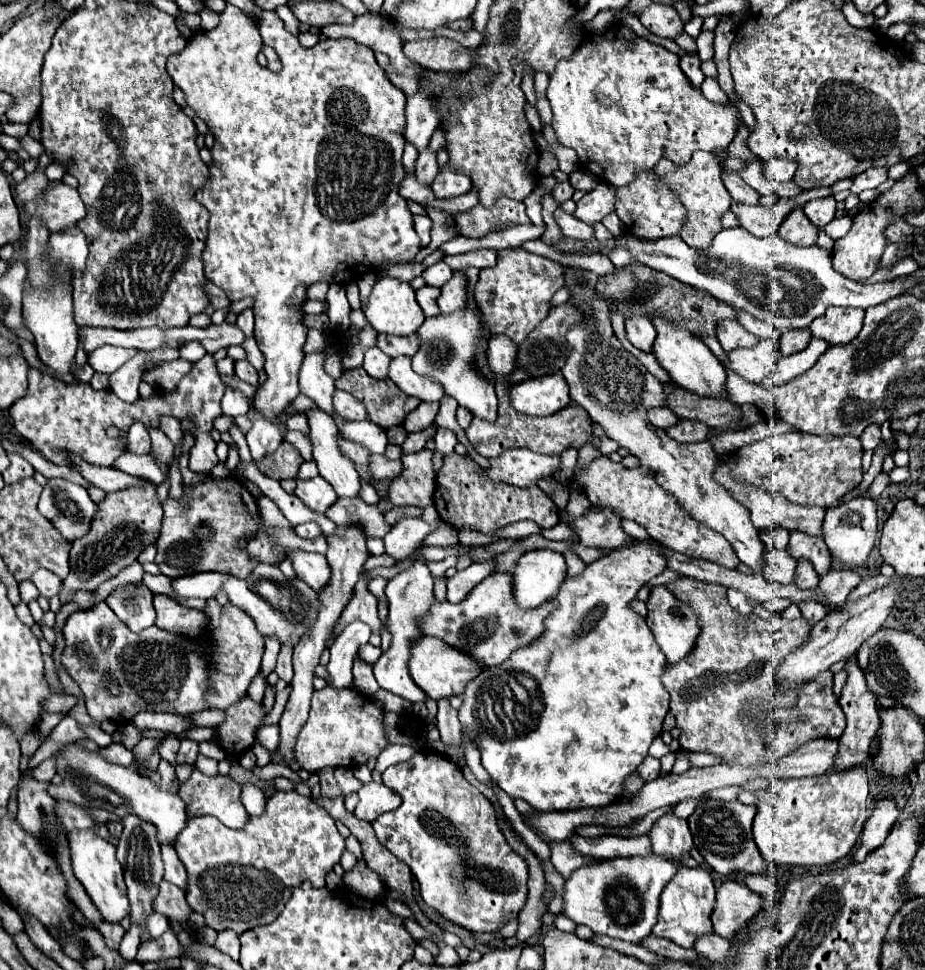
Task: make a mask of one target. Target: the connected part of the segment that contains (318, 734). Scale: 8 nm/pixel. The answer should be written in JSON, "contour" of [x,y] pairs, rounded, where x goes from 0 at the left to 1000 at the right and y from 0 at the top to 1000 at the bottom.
{"contour":[[[351,708],[338,714],[336,735],[319,764],[319,785],[330,795],[345,795],[354,789],[379,789],[386,782],[399,782],[402,770],[419,767],[414,758],[414,735],[403,727],[401,719],[379,710]]]}

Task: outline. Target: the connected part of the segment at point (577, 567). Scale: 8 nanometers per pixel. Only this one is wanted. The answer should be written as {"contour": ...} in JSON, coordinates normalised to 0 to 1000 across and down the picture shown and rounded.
{"contour":[[[611,568],[611,578],[613,578],[613,585],[615,585],[615,593],[625,593],[632,587],[632,580],[630,580],[630,576],[624,572],[624,570],[619,570],[619,568]]]}

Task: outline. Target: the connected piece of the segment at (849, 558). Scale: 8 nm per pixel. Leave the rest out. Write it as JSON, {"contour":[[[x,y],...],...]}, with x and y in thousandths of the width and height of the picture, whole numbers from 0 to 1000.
{"contour":[[[924,512],[911,521],[892,527],[890,558],[901,576],[907,576],[916,582],[933,582],[946,562],[946,554],[948,554],[948,527],[944,514]]]}

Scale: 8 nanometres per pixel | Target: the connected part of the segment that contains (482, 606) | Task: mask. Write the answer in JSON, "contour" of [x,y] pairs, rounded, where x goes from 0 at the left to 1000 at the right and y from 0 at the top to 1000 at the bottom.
{"contour":[[[533,591],[494,624],[485,620],[470,620],[466,628],[455,636],[455,653],[472,657],[485,667],[505,673],[507,677],[518,681],[520,688],[537,688],[557,669],[572,665],[576,659],[581,659],[581,655],[585,655],[587,638],[598,628],[591,620],[576,630],[559,630],[552,607],[555,605],[550,591]]]}

